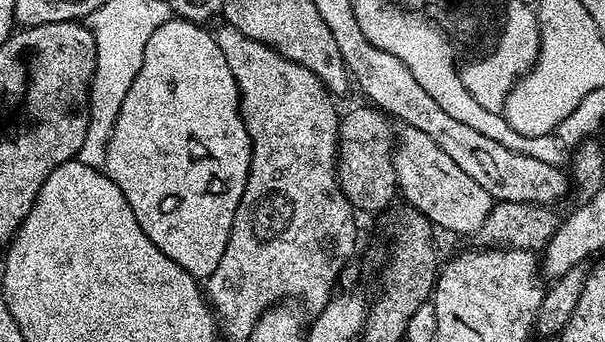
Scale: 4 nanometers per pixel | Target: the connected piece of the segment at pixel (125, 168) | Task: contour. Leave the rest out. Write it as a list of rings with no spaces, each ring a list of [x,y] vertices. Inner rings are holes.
[[[169,19],[150,35],[146,42],[146,55],[142,55],[142,67],[138,67],[138,75],[134,75],[134,83],[130,83],[130,91],[126,91],[126,99],[122,99],[122,111],[118,111],[118,119],[114,123],[114,131],[110,135],[110,143],[106,151],[106,163],[103,172],[108,174],[109,179],[118,183],[118,187],[126,195],[126,203],[134,211],[134,219],[150,235],[150,243],[162,251],[178,267],[182,267],[191,277],[207,279],[218,267],[218,259],[226,251],[226,245],[230,239],[230,231],[234,227],[234,215],[238,211],[238,203],[246,191],[248,172],[250,171],[250,159],[252,158],[252,140],[246,131],[246,123],[240,117],[240,92],[234,75],[230,73],[230,67],[222,56],[215,36],[207,33],[203,24],[183,19]]]

